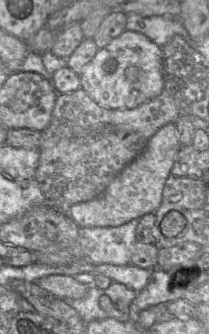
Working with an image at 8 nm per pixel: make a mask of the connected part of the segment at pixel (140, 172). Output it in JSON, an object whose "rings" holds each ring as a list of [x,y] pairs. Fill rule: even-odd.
{"rings":[[[175,123],[160,128],[144,149],[108,185],[102,195],[90,201],[72,205],[69,217],[81,227],[118,227],[148,213],[155,213],[162,201],[162,191],[181,148]]]}

